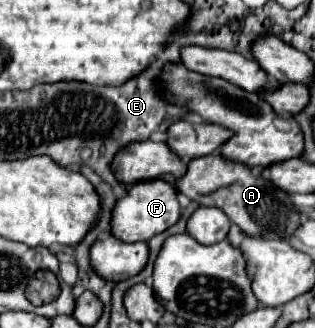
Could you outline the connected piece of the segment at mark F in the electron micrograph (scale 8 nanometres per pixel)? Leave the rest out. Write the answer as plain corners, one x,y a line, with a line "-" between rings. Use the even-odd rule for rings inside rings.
145,180
131,186
127,196
119,198
113,210
113,236
123,242
147,242
155,234
165,232
169,226
173,226
181,216
181,206
177,202
177,188
171,182
165,180

